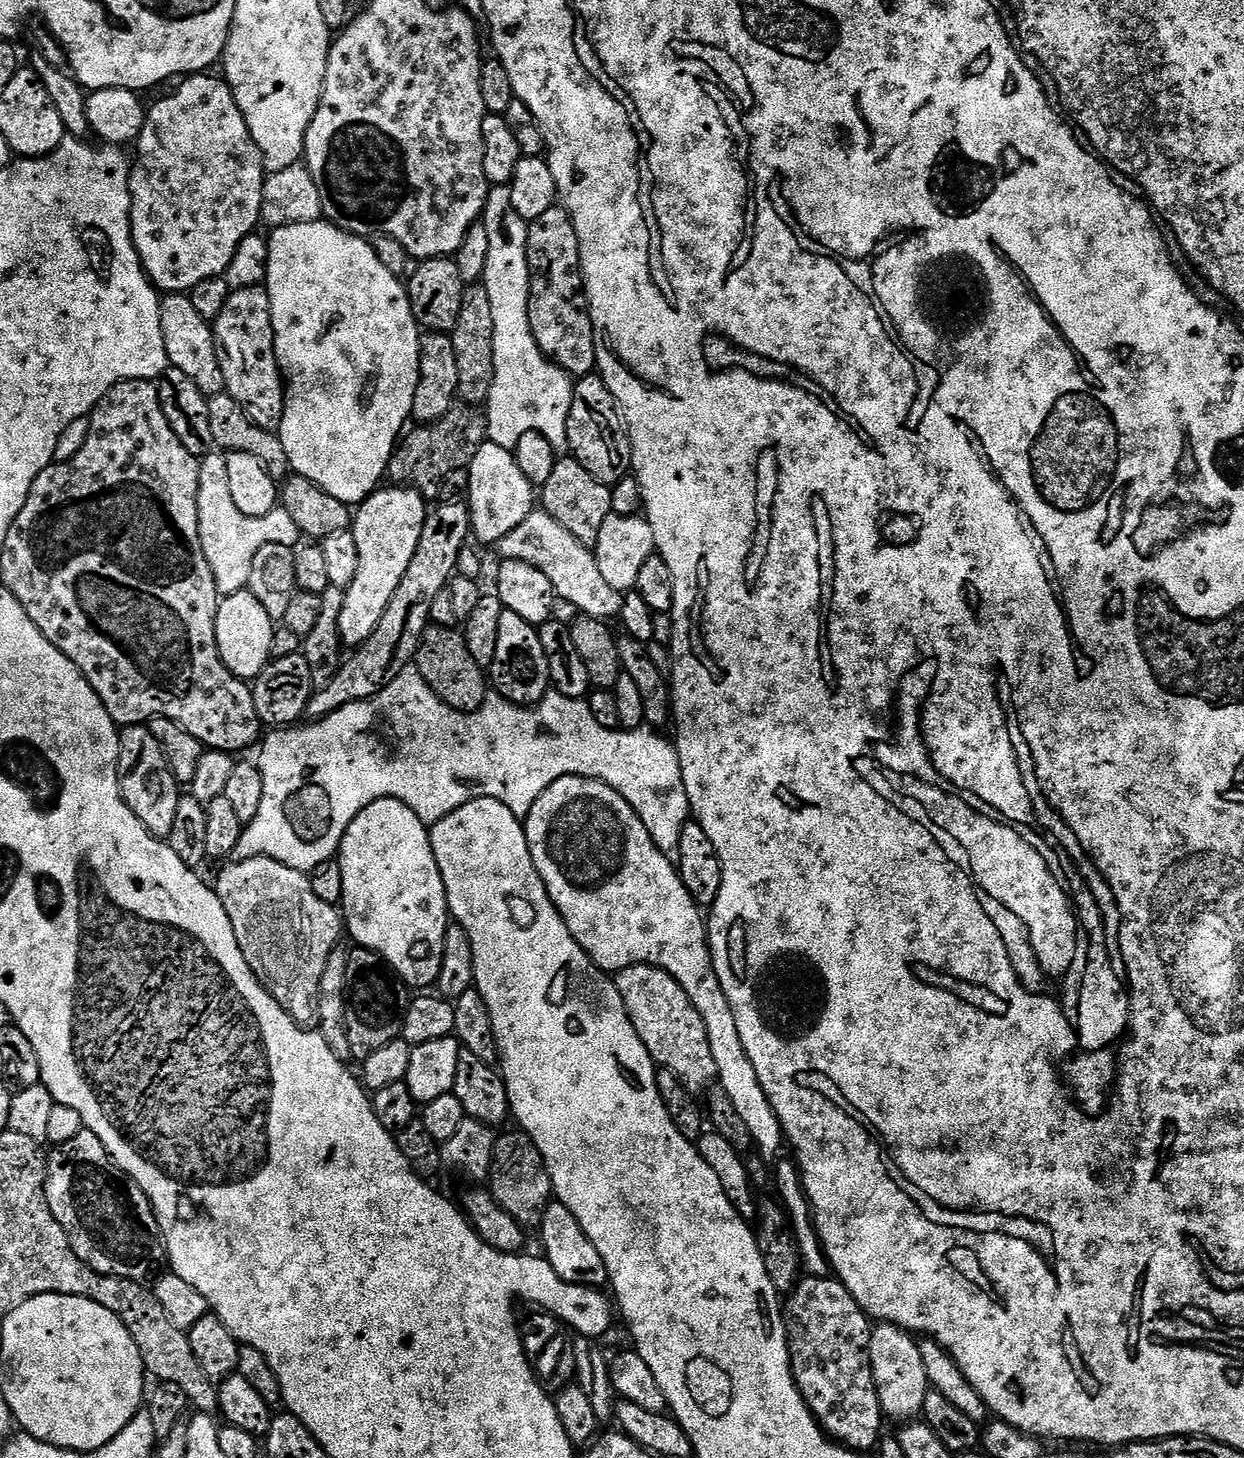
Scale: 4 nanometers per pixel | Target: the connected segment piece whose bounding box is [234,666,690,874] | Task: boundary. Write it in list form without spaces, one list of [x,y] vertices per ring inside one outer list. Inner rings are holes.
[[[408,666],[394,678],[394,682],[390,682],[380,693],[371,696],[369,700],[354,702],[350,706],[342,706],[342,710],[334,710],[334,714],[323,716],[321,720],[305,723],[305,728],[289,726],[283,730],[269,731],[267,733],[269,736],[265,738],[264,745],[262,745],[263,740],[259,745],[259,748],[261,748],[258,767],[262,778],[262,802],[258,806],[258,814],[254,814],[254,818],[250,823],[243,825],[240,837],[236,840],[235,859],[249,860],[250,858],[262,856],[265,860],[272,860],[275,864],[281,864],[283,868],[293,868],[308,874],[320,864],[329,863],[337,855],[340,839],[346,834],[350,822],[354,822],[354,818],[358,818],[358,814],[362,814],[362,810],[366,810],[366,806],[370,806],[379,800],[401,800],[426,826],[436,824],[442,818],[449,816],[454,810],[464,808],[471,800],[497,800],[498,803],[510,810],[510,814],[523,818],[532,809],[534,802],[538,802],[540,795],[550,785],[558,782],[564,776],[581,776],[587,780],[597,780],[598,783],[608,787],[617,797],[620,795],[632,807],[632,812],[636,815],[635,819],[643,826],[656,848],[662,854],[675,853],[679,847],[679,837],[686,830],[687,824],[684,823],[689,823],[690,813],[684,783],[681,780],[680,763],[676,757],[676,749],[669,741],[667,744],[666,741],[651,736],[651,734],[656,735],[651,731],[648,731],[648,733],[644,732],[645,730],[609,730],[595,726],[589,727],[582,715],[581,705],[577,701],[566,699],[565,696],[549,694],[535,706],[517,706],[507,702],[495,703],[485,702],[482,707],[467,714],[453,712],[424,685],[424,680],[417,674],[415,667]]]

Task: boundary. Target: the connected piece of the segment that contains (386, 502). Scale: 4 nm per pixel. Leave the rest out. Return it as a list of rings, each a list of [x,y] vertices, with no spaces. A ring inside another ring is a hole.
[[[384,486],[355,509],[350,531],[358,552],[358,568],[354,570],[354,582],[350,582],[344,592],[342,610],[338,614],[339,643],[345,649],[355,650],[365,644],[370,634],[374,634],[378,622],[382,622],[382,614],[386,614],[386,606],[390,606],[398,584],[414,558],[423,522],[429,513],[429,509],[424,508],[424,500],[415,488]]]

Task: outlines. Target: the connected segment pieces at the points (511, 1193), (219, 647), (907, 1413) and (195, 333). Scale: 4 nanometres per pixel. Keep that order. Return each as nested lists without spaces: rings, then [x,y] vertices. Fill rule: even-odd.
[[[500,1136],[495,1141],[486,1182],[492,1187],[491,1199],[496,1207],[502,1209],[521,1228],[531,1230],[541,1223],[549,1211],[548,1200],[553,1199],[552,1183],[535,1151],[523,1139],[520,1140],[512,1136]]]
[[[249,592],[223,597],[216,606],[216,652],[225,672],[245,682],[255,681],[270,659],[274,621],[262,610],[262,604]]]
[[[886,1323],[876,1326],[868,1344],[866,1340],[866,1368],[879,1411],[887,1419],[889,1416],[892,1420],[912,1422],[923,1413],[930,1383],[923,1368],[920,1345],[904,1329]]]
[[[168,294],[160,302],[162,342],[169,365],[185,376],[187,383],[205,397],[221,391],[220,367],[216,358],[216,343],[212,339],[210,324],[198,316],[188,294]]]

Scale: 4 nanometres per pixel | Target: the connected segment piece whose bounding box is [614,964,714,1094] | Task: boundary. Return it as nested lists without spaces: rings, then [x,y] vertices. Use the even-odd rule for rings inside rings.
[[[635,964],[615,973],[619,1003],[636,1037],[648,1052],[648,1059],[657,1069],[665,1068],[685,1093],[700,1092],[714,1080],[714,1065],[708,1050],[708,1041],[702,1021],[686,1003],[673,980],[663,972],[643,964]]]

